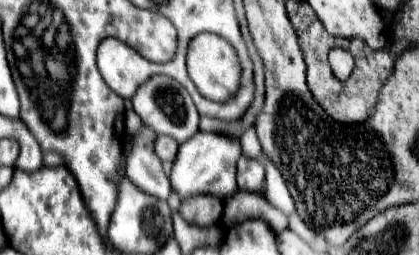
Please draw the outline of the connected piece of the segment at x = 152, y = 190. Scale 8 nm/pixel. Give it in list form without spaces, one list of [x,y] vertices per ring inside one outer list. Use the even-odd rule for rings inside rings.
[[[142,126],[142,130],[134,134],[132,152],[128,154],[126,162],[126,176],[146,194],[168,200],[172,188],[168,176],[162,170],[160,158],[154,154],[154,142],[156,132],[148,126]]]

